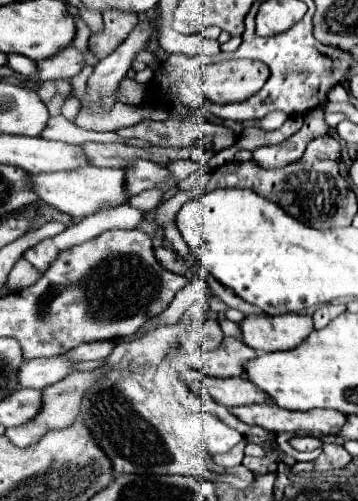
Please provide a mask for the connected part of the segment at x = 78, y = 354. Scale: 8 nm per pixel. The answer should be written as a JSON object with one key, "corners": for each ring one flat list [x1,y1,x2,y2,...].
{"corners":[[97,341,84,343,78,346,71,352,66,353,66,357,72,361,94,361,106,358,115,347,115,341]]}

